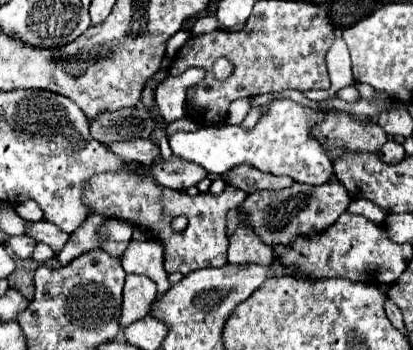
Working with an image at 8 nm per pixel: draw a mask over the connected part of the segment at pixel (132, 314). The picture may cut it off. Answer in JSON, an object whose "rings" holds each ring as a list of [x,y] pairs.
{"rings":[[[127,274],[122,294],[120,327],[146,317],[156,295],[156,283],[144,275]]]}

